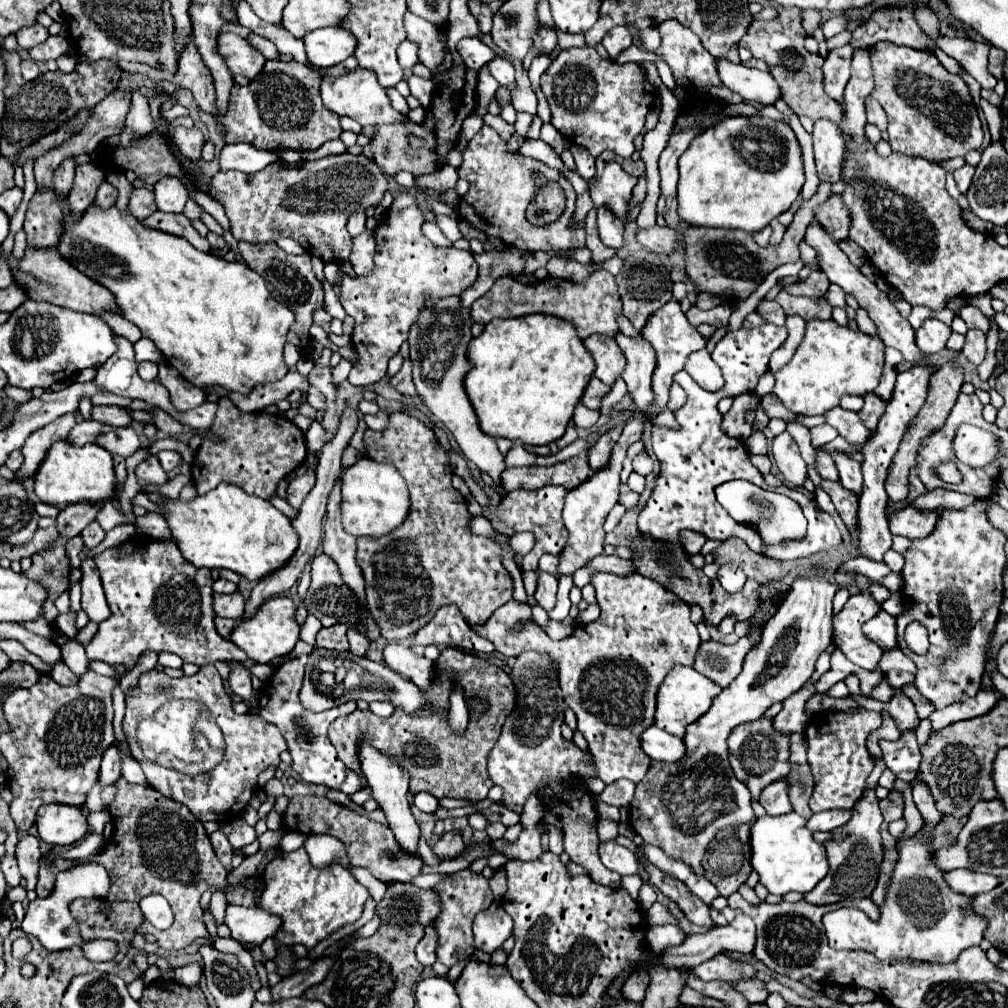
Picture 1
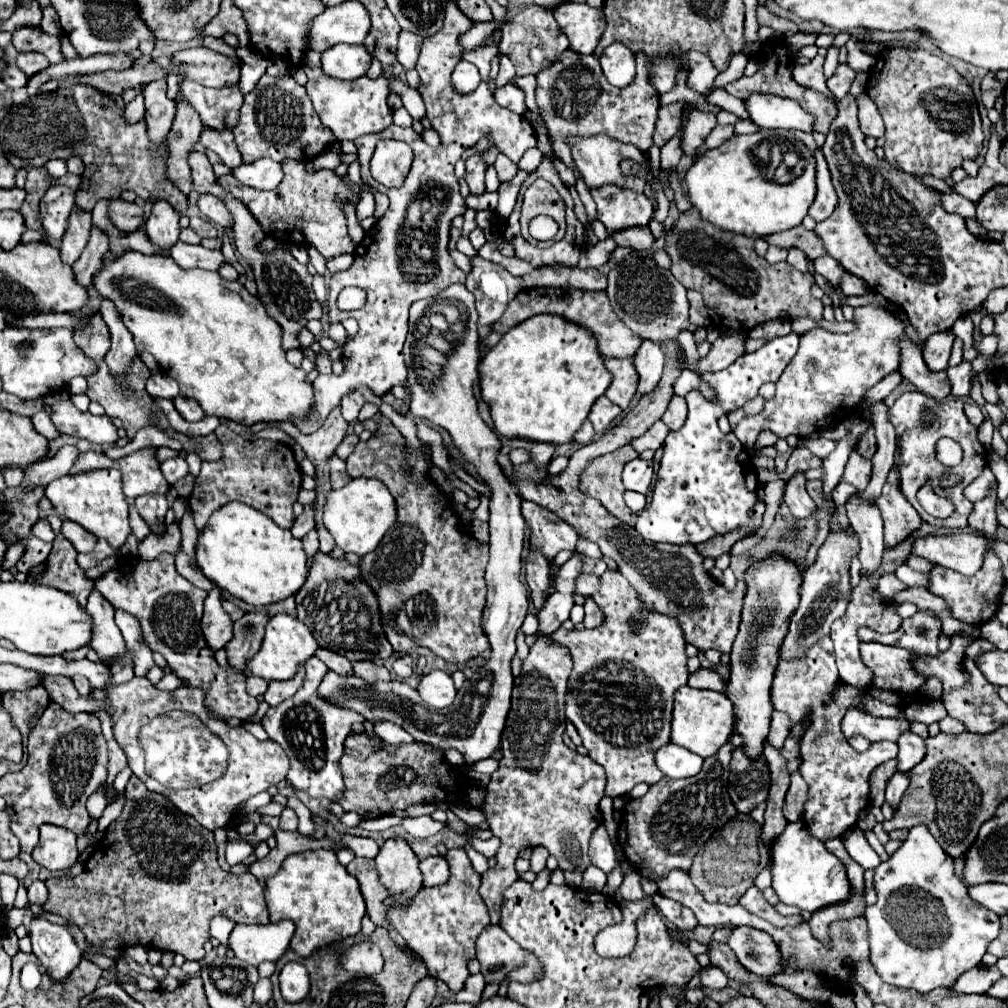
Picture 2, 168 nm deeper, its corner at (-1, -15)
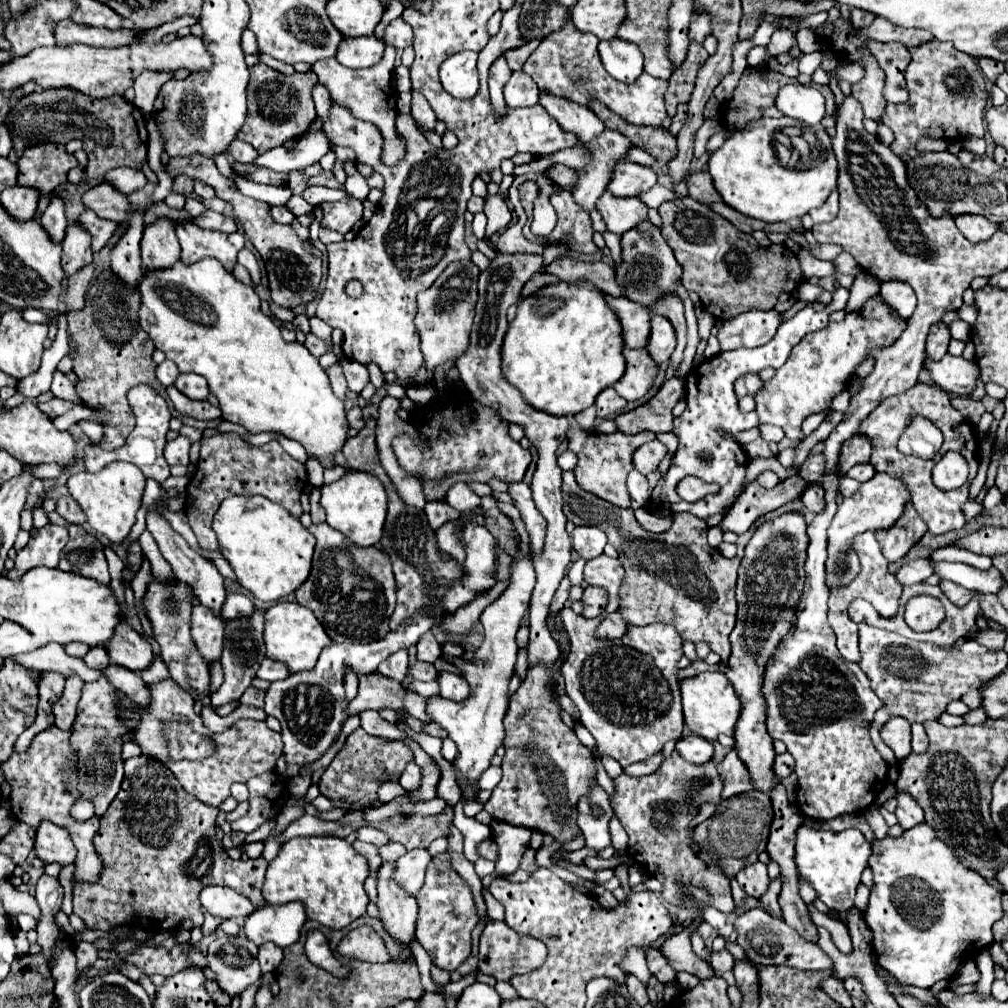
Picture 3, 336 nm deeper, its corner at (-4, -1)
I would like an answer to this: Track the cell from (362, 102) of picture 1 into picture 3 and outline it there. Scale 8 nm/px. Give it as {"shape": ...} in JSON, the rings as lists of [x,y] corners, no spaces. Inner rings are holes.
{"shape":[[[387,46],[385,54],[381,58],[379,64],[371,66],[371,68],[363,68],[363,70],[351,70],[341,66],[335,58],[327,58],[327,60],[317,60],[313,64],[313,72],[319,76],[319,82],[329,90],[329,96],[335,104],[347,108],[355,118],[361,120],[369,120],[373,122],[383,136],[383,152],[381,152],[381,162],[385,166],[395,166],[405,158],[405,138],[397,132],[395,126],[395,116],[397,116],[397,108],[395,108],[395,88],[393,88],[393,70],[395,70],[395,48]]]}

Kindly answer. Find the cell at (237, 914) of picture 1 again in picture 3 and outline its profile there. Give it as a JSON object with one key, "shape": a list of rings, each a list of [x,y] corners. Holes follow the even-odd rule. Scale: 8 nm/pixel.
{"shape":[[[287,902],[281,906],[265,904],[263,908],[247,916],[243,932],[257,946],[275,942],[277,946],[285,948],[297,942],[303,924],[305,908],[301,902]]]}

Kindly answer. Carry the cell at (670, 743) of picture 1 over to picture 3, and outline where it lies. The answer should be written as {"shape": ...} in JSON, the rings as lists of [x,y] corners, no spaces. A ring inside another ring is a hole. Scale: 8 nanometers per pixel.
{"shape":[[[683,736],[675,742],[675,750],[679,756],[691,764],[705,764],[707,760],[713,758],[713,744],[707,742],[701,736]]]}

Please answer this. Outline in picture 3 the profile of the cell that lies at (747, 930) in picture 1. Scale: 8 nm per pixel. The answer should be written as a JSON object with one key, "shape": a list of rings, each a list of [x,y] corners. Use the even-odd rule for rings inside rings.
{"shape":[[[761,908],[743,912],[735,920],[735,930],[737,930],[737,944],[745,950],[747,958],[755,964],[785,964],[799,970],[833,970],[831,958],[817,944],[807,942],[793,928],[781,926],[779,920],[775,920],[771,914],[763,912]]]}

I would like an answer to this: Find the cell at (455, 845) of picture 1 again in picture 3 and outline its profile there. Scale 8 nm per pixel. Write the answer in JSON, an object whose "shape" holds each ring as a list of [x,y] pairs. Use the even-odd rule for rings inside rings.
{"shape":[[[415,848],[403,854],[397,860],[397,882],[409,890],[409,894],[417,894],[425,882],[425,870],[431,864],[431,854],[427,848]]]}

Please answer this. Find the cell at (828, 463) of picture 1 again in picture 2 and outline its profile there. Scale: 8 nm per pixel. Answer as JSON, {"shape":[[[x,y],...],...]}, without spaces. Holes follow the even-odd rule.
{"shape":[[[840,482],[838,484],[838,488],[834,488],[834,492],[832,492],[832,498],[834,498],[834,504],[836,506],[844,506],[852,496],[856,496],[858,494],[858,490],[854,488],[854,486],[850,486],[850,484],[846,484],[846,482]]]}

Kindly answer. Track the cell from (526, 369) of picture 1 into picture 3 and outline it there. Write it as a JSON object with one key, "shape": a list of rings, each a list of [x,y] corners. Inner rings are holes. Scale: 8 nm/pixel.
{"shape":[[[559,282],[545,286],[543,290],[531,294],[519,304],[517,316],[509,324],[509,330],[501,346],[501,374],[511,386],[515,386],[523,394],[529,406],[559,418],[577,414],[593,406],[597,394],[607,386],[615,384],[623,376],[625,358],[621,350],[623,350],[621,324],[607,306],[603,292],[583,282],[581,284]]]}

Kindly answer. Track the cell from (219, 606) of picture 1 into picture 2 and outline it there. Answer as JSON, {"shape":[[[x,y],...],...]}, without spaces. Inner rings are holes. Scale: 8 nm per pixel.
{"shape":[[[214,588],[206,602],[204,602],[204,616],[202,616],[202,634],[206,636],[206,644],[210,650],[216,652],[226,646],[232,636],[232,618],[224,612],[220,604],[220,590]]]}

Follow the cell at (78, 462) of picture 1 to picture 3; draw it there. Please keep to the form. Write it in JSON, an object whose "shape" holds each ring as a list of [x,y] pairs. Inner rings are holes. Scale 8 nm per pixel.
{"shape":[[[111,462],[95,474],[79,472],[67,480],[69,494],[77,500],[77,504],[87,514],[89,528],[99,532],[113,544],[121,544],[123,538],[131,532],[135,524],[135,514],[141,506],[143,486],[145,486],[145,476],[131,462]]]}

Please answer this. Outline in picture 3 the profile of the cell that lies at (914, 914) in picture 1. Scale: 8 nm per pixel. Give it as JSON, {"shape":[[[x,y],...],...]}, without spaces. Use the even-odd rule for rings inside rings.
{"shape":[[[927,822],[905,830],[897,838],[887,836],[875,840],[869,866],[873,870],[875,886],[871,888],[871,898],[863,918],[873,932],[873,954],[877,964],[889,970],[901,984],[931,988],[937,980],[955,976],[959,966],[973,958],[973,952],[987,948],[993,942],[991,926],[1003,918],[1001,892],[975,870],[965,868]]]}

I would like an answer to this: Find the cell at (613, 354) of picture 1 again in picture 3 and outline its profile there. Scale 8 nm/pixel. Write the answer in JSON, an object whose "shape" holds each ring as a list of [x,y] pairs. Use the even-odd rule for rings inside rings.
{"shape":[[[623,348],[623,356],[627,360],[627,368],[625,368],[625,374],[613,384],[613,388],[617,390],[619,396],[633,402],[645,396],[645,392],[655,380],[657,366],[653,366],[653,360],[649,360],[649,354],[645,354],[645,348],[639,348],[639,350]]]}

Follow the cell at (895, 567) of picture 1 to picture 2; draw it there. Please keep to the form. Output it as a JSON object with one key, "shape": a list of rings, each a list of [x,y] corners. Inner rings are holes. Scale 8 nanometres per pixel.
{"shape":[[[906,564],[896,568],[896,576],[898,576],[904,584],[908,584],[908,586],[926,586],[926,580],[930,580],[928,574],[916,572],[916,570],[912,570],[912,568],[906,566]]]}

